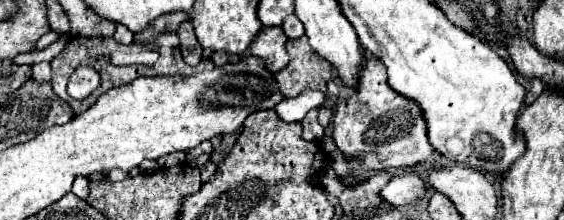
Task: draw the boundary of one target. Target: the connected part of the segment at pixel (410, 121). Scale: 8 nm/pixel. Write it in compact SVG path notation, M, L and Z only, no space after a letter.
M370 57L364 65L360 81L366 81L366 103L362 103L356 93L348 101L336 105L336 111L332 117L332 127L334 127L332 139L334 139L336 147L342 151L344 159L360 161L360 167L352 169L350 177L366 179L368 175L372 175L376 171L388 171L392 167L416 165L416 163L428 159L434 153L434 149L426 137L424 117L422 117L418 105L414 105L414 101L400 97L386 83L384 65L380 65L380 61Z

